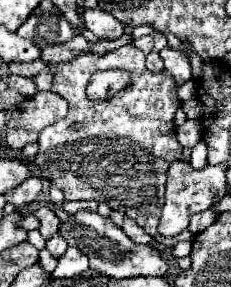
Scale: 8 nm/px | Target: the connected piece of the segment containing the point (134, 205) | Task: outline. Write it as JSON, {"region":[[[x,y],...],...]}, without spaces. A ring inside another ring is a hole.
{"region":[[[125,45],[103,57],[83,53],[57,65],[51,91],[67,99],[69,113],[41,131],[39,153],[35,157],[35,165],[41,169],[41,175],[63,189],[67,201],[105,201],[111,209],[137,221],[145,233],[165,247],[189,241],[193,237],[189,231],[183,231],[183,237],[173,239],[165,239],[157,233],[165,193],[165,173],[169,163],[177,161],[183,151],[173,125],[173,117],[181,105],[173,75],[167,71],[151,73],[145,67],[143,51],[133,45]],[[107,67],[129,67],[133,85],[109,101],[93,103],[85,95],[85,85],[93,71]]]}

